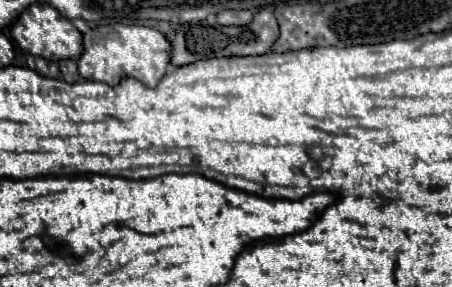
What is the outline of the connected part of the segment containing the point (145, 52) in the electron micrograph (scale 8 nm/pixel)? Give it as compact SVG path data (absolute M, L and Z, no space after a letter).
M121 23L101 25L84 34L84 52L78 60L78 70L84 80L98 80L118 84L124 76L132 76L142 84L154 88L166 74L172 56L170 40L156 28Z

